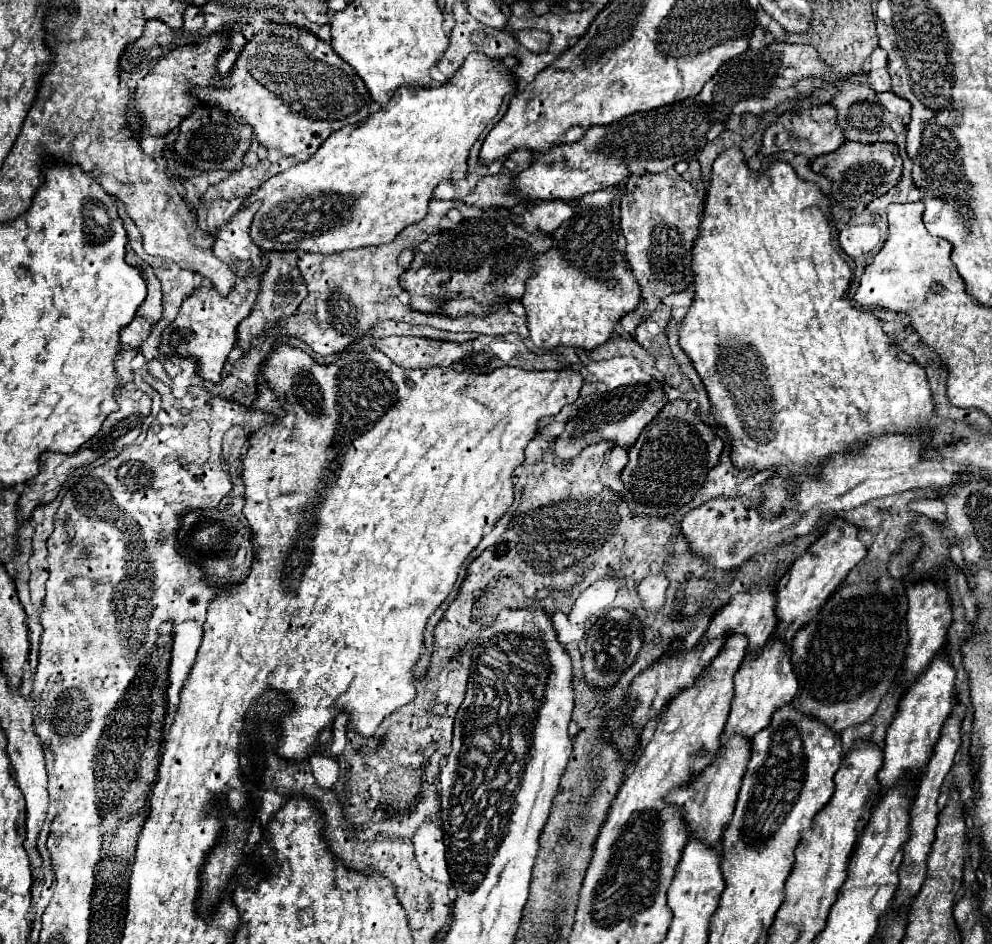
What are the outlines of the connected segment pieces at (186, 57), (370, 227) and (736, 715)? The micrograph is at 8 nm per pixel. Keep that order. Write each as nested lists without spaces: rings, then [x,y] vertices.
[[[221,31],[203,37],[197,43],[189,43],[183,47],[175,47],[165,57],[157,61],[157,65],[139,81],[135,91],[135,103],[141,111],[141,117],[147,121],[151,135],[167,135],[173,127],[177,127],[191,111],[195,109],[195,101],[189,95],[189,87],[223,87],[223,81],[217,73],[217,57],[231,47],[231,41]]]
[[[473,53],[467,55],[465,63],[461,65],[461,69],[443,85],[439,87],[401,87],[391,101],[381,107],[377,113],[369,115],[365,121],[357,123],[357,125],[347,125],[343,127],[343,131],[335,131],[321,147],[319,151],[305,163],[299,163],[295,167],[289,167],[287,171],[267,179],[253,195],[251,199],[259,199],[263,205],[257,211],[253,223],[251,223],[251,239],[261,247],[261,251],[311,251],[311,253],[321,253],[321,255],[329,255],[329,253],[339,253],[339,251],[347,251],[347,249],[357,249],[357,247],[367,247],[367,245],[383,245],[383,243],[391,243],[405,227],[421,221],[427,215],[427,205],[433,199],[433,189],[445,179],[451,177],[453,181],[463,179],[463,175],[467,175],[467,157],[469,151],[473,147],[473,143],[479,139],[481,131],[487,127],[487,123],[497,115],[503,97],[511,91],[515,91],[517,87],[517,79],[511,71],[511,67],[507,67],[503,61],[495,61],[485,57],[483,53]]]
[[[769,637],[759,655],[747,653],[739,671],[735,673],[735,697],[731,705],[731,715],[725,725],[725,733],[739,733],[745,737],[753,737],[763,727],[771,723],[771,715],[775,709],[791,703],[797,691],[797,677],[791,663],[791,645],[783,639]]]

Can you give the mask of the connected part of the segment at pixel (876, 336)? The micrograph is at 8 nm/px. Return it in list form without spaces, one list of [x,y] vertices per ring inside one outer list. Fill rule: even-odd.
[[[737,147],[723,151],[715,159],[711,169],[711,183],[707,187],[707,199],[703,205],[703,219],[699,223],[699,235],[693,245],[691,271],[695,277],[695,297],[687,315],[681,319],[679,345],[689,355],[693,367],[697,369],[697,373],[701,375],[707,387],[715,421],[721,423],[731,437],[731,445],[733,445],[731,459],[735,459],[739,467],[755,467],[755,469],[777,467],[777,473],[765,483],[765,503],[761,507],[761,513],[765,517],[779,515],[787,507],[791,499],[791,493],[785,487],[789,473],[795,471],[817,473],[819,465],[825,461],[827,455],[863,447],[863,441],[867,441],[869,437],[879,437],[889,433],[921,433],[923,439],[931,439],[929,419],[933,417],[935,407],[931,401],[931,389],[927,383],[925,369],[917,361],[903,361],[897,355],[893,355],[891,343],[883,331],[883,323],[879,321],[879,317],[875,317],[869,309],[861,309],[849,301],[847,293],[853,271],[845,259],[847,255],[839,247],[837,235],[839,231],[831,219],[829,199],[821,193],[819,185],[799,179],[787,161],[777,159],[775,163],[769,165],[767,171],[755,173],[749,169],[749,165],[743,159],[743,151]]]

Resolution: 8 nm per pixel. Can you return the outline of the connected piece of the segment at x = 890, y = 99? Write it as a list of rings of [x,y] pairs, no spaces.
[[[891,91],[889,93],[881,93],[879,95],[879,103],[887,109],[887,111],[891,111],[893,115],[897,115],[897,117],[905,117],[905,115],[909,115],[911,113],[911,103],[905,99],[901,99],[899,95],[893,95]]]

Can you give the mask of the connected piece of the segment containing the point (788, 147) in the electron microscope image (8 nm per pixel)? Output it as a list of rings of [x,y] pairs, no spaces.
[[[817,105],[811,109],[801,109],[797,113],[783,113],[763,135],[763,153],[779,153],[793,151],[807,157],[819,157],[835,151],[845,141],[843,129],[837,123],[837,111],[831,105]]]

